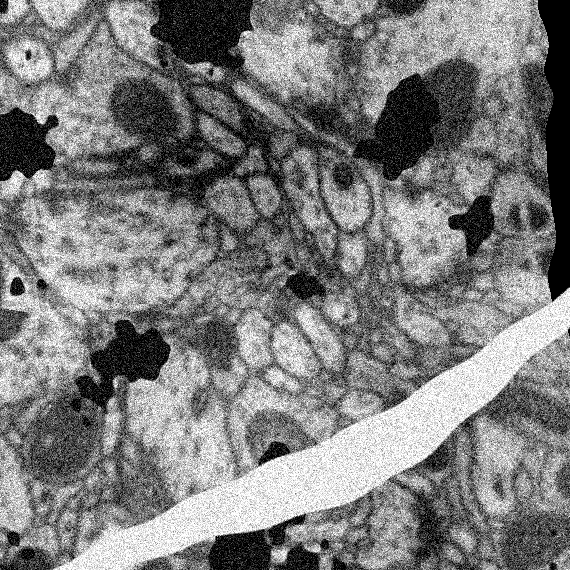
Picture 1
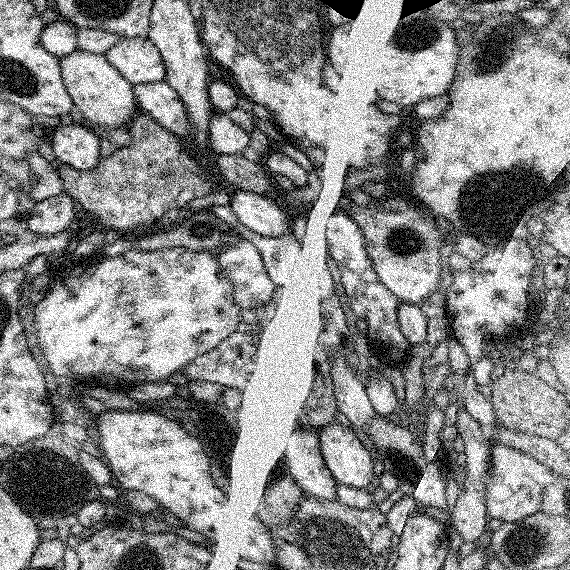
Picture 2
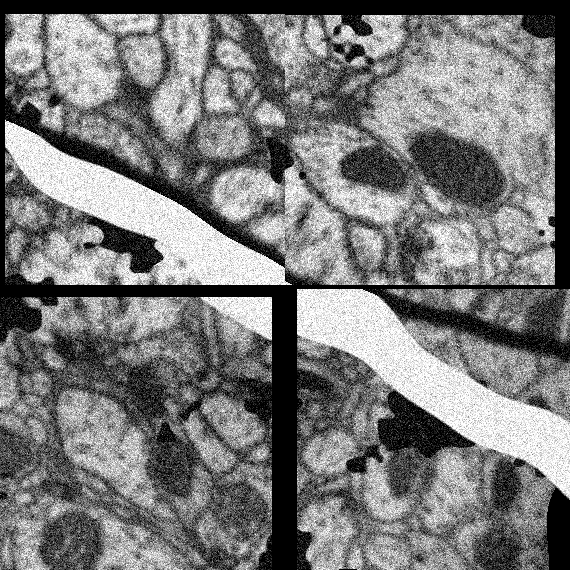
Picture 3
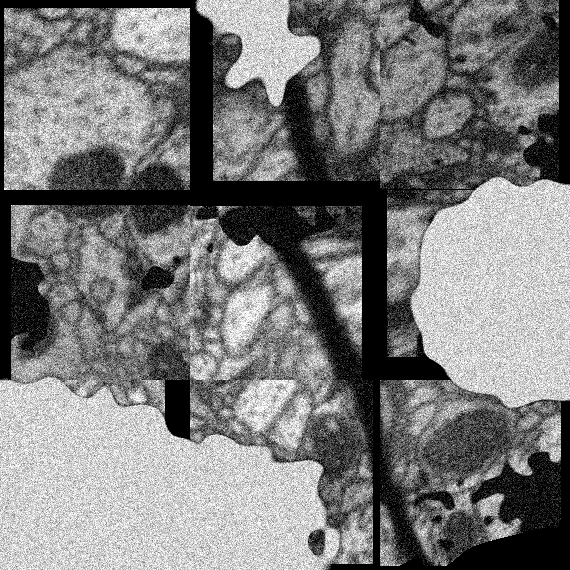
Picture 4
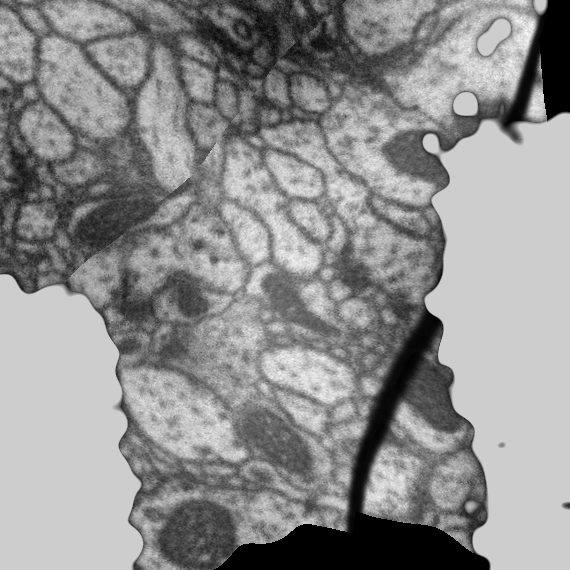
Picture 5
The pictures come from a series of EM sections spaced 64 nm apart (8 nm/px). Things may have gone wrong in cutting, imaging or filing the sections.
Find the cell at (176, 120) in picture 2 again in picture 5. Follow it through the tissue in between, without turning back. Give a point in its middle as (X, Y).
(122, 57)

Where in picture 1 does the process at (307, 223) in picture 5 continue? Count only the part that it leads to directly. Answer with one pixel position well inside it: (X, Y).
(265, 194)

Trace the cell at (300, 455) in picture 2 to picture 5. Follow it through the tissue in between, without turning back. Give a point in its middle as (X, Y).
(305, 414)

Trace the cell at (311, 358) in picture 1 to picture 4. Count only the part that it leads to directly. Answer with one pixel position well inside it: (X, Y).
(264, 397)

